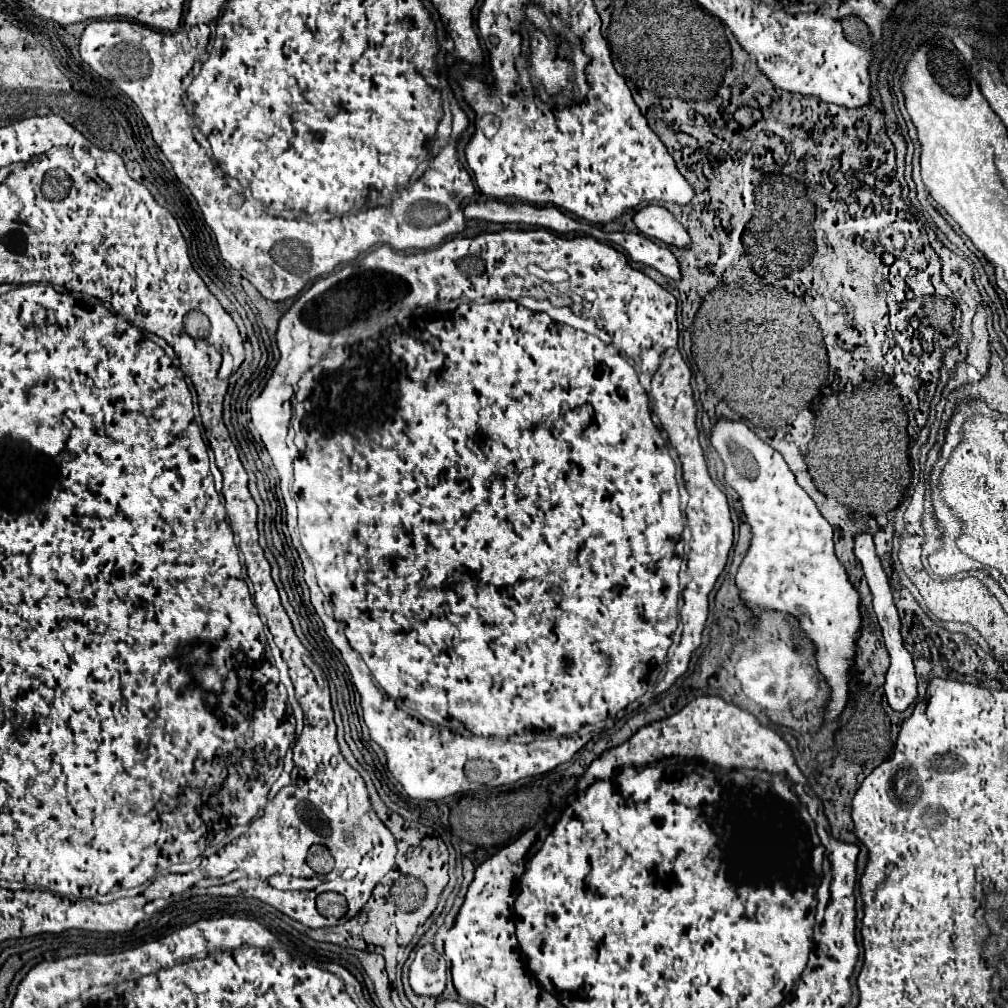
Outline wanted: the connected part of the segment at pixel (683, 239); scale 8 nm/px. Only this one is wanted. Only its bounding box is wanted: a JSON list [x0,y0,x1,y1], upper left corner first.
[633,204,689,246]

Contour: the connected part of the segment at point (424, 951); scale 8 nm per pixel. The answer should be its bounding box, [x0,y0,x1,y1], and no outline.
[409,944,447,996]

